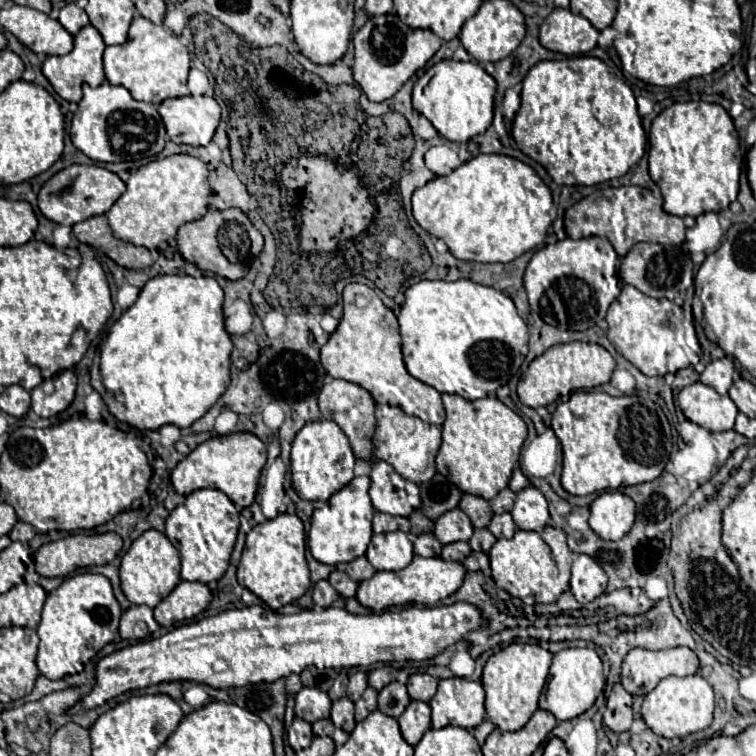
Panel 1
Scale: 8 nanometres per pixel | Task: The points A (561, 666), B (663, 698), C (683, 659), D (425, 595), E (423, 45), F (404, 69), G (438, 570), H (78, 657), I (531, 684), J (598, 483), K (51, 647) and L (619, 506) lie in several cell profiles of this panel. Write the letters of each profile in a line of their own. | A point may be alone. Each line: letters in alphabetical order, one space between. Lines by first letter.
A
B
C
D G
E F
H K
I
J
L

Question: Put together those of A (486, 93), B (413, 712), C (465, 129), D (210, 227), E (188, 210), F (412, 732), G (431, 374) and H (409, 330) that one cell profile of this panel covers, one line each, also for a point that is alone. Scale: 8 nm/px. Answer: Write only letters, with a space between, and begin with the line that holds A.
A C
B F
D
E
G H

